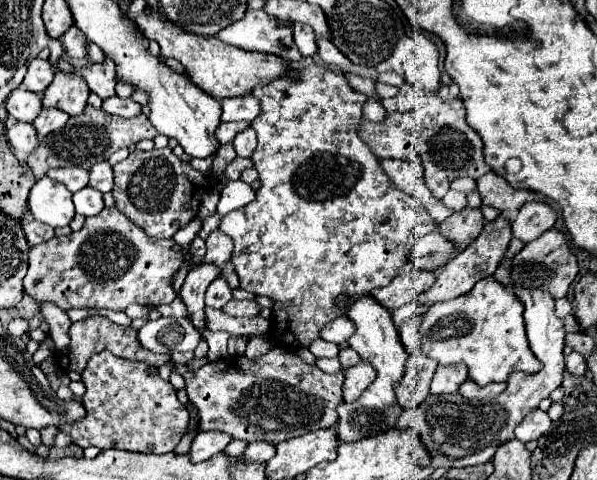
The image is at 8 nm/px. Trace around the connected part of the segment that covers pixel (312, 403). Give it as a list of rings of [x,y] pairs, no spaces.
[[[285,347],[269,349],[257,359],[231,355],[195,371],[187,365],[173,363],[171,371],[185,379],[187,397],[199,411],[201,431],[225,431],[233,439],[247,443],[267,441],[271,445],[309,431],[333,427],[337,423],[337,405],[345,381],[343,371],[323,373]]]

